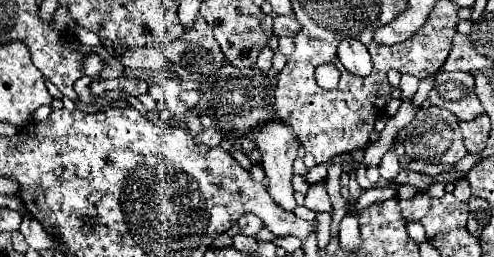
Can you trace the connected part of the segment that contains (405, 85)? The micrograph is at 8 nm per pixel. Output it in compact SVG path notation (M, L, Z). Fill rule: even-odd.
M402 74L402 80L400 80L400 86L398 88L402 92L400 100L410 100L412 94L418 90L418 78L414 78L410 74Z

